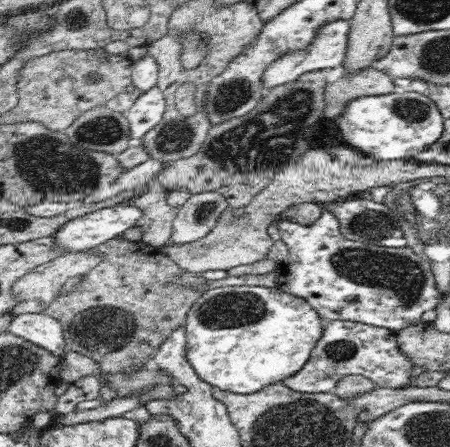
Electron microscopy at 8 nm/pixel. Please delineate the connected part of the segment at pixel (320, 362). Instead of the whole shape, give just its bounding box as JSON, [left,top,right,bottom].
[281,321,415,393]

